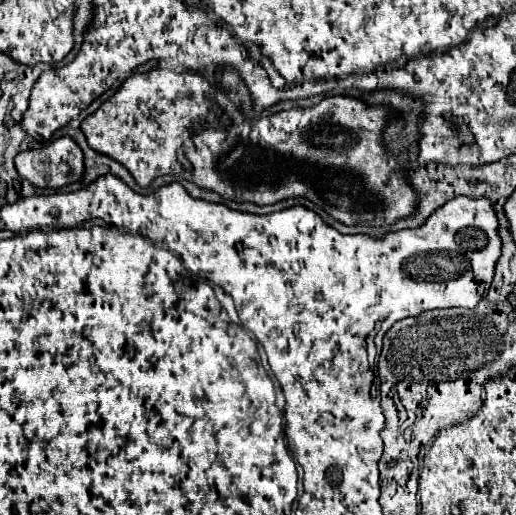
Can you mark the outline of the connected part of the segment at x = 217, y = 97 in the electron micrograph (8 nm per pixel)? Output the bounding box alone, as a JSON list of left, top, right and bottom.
[81,70,417,226]

